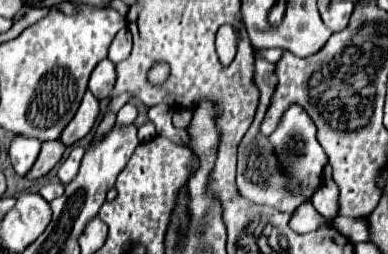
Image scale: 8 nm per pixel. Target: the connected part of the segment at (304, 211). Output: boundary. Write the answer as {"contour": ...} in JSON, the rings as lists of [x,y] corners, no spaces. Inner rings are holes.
{"contour":[[[302,203],[290,217],[290,229],[296,233],[310,233],[316,231],[322,225],[330,225],[332,219],[326,219],[324,215],[318,215],[318,211],[314,211],[314,205]]]}

